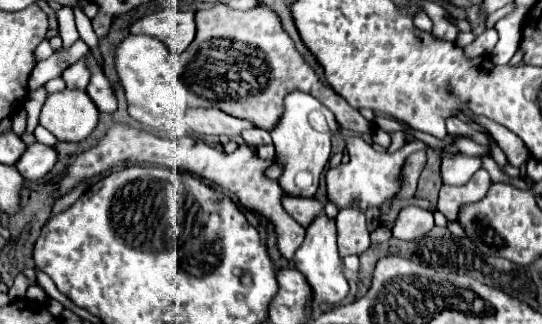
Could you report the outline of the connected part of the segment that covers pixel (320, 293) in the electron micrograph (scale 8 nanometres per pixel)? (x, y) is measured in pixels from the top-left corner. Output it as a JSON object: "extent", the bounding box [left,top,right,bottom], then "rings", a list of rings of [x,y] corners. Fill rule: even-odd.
{"extent":[294,214,348,308],"rings":[[[320,214],[306,228],[306,240],[302,242],[302,246],[294,254],[296,270],[300,270],[306,276],[306,280],[310,282],[310,286],[314,290],[312,308],[318,308],[322,304],[338,304],[348,294],[348,282],[340,270],[340,256],[336,250],[336,234],[338,234],[336,232],[336,220],[328,218],[326,214]]]}

